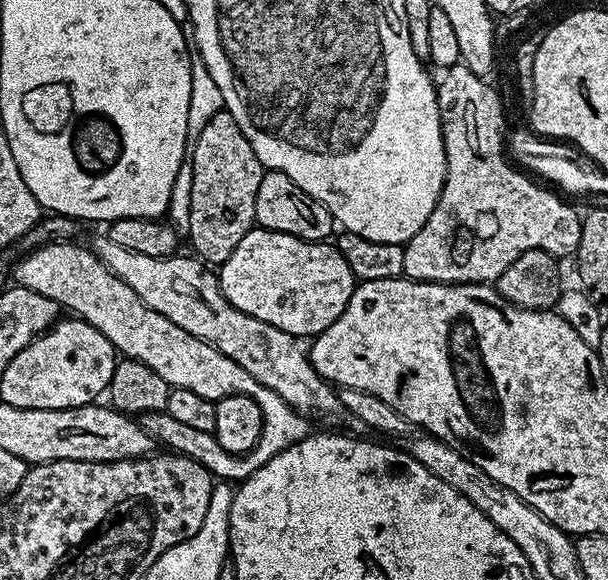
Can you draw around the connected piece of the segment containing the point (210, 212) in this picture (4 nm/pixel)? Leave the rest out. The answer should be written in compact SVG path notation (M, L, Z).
M223 110L214 114L206 123L202 132L190 148L190 161L193 166L193 182L190 191L190 230L186 237L187 243L192 243L191 251L209 266L219 266L234 254L234 246L246 238L246 234L256 224L256 199L258 186L265 174L265 167L254 154L246 134L234 122L232 115Z

